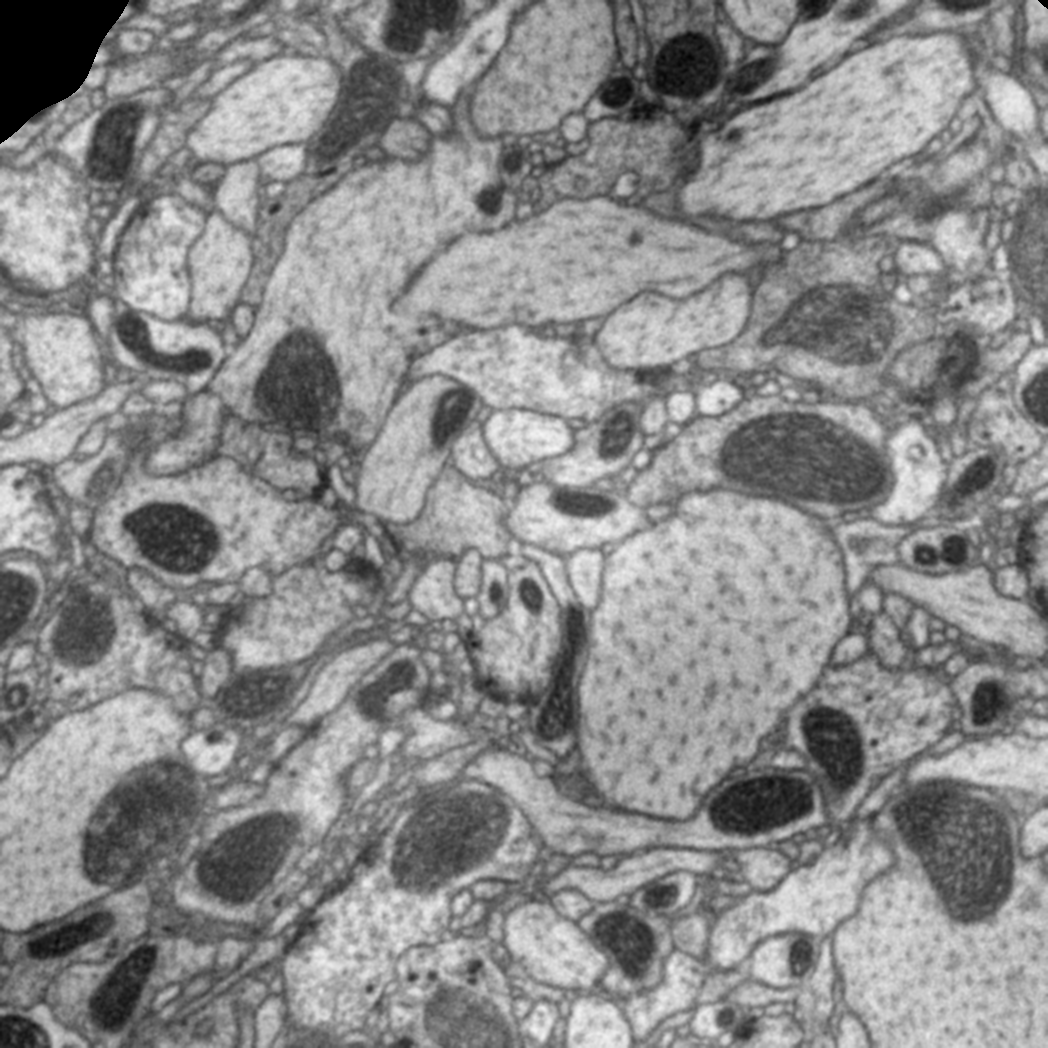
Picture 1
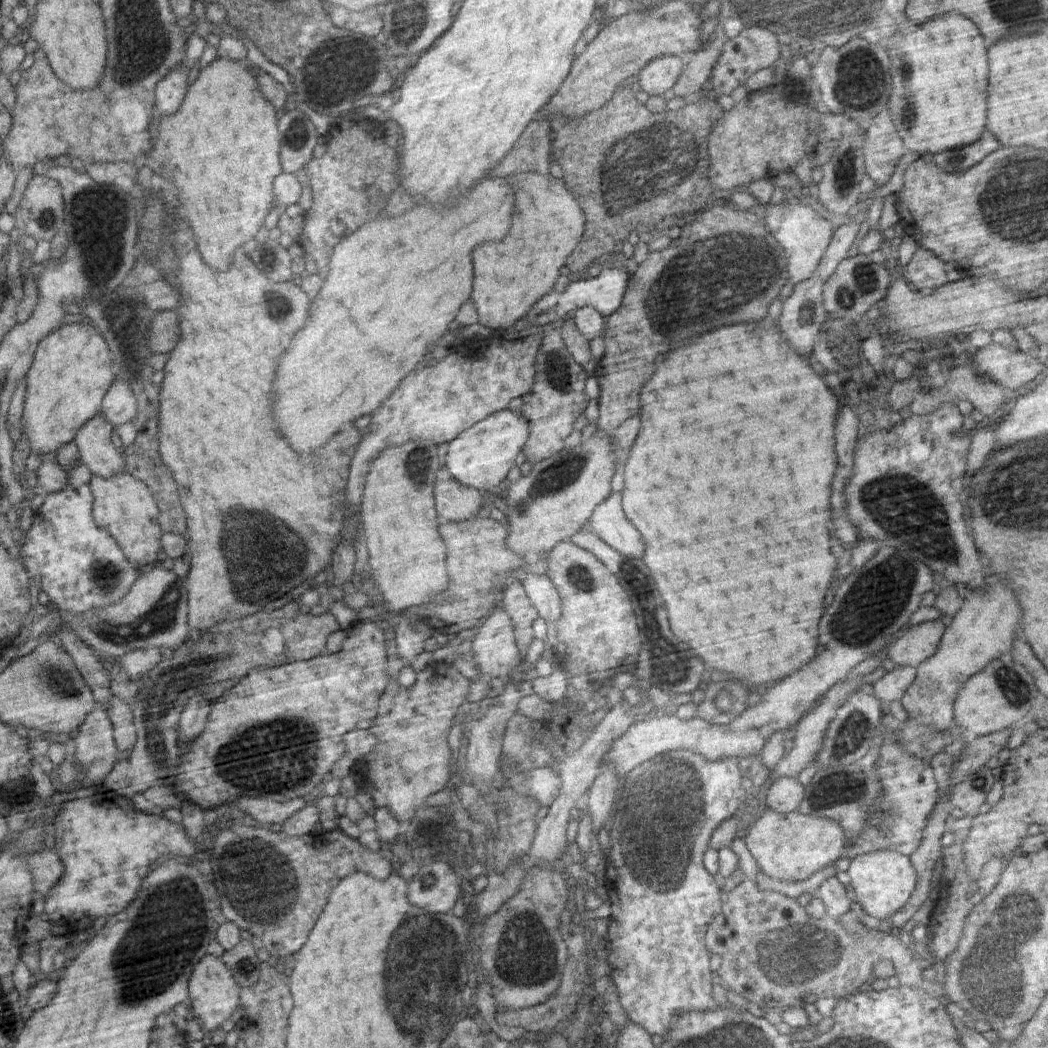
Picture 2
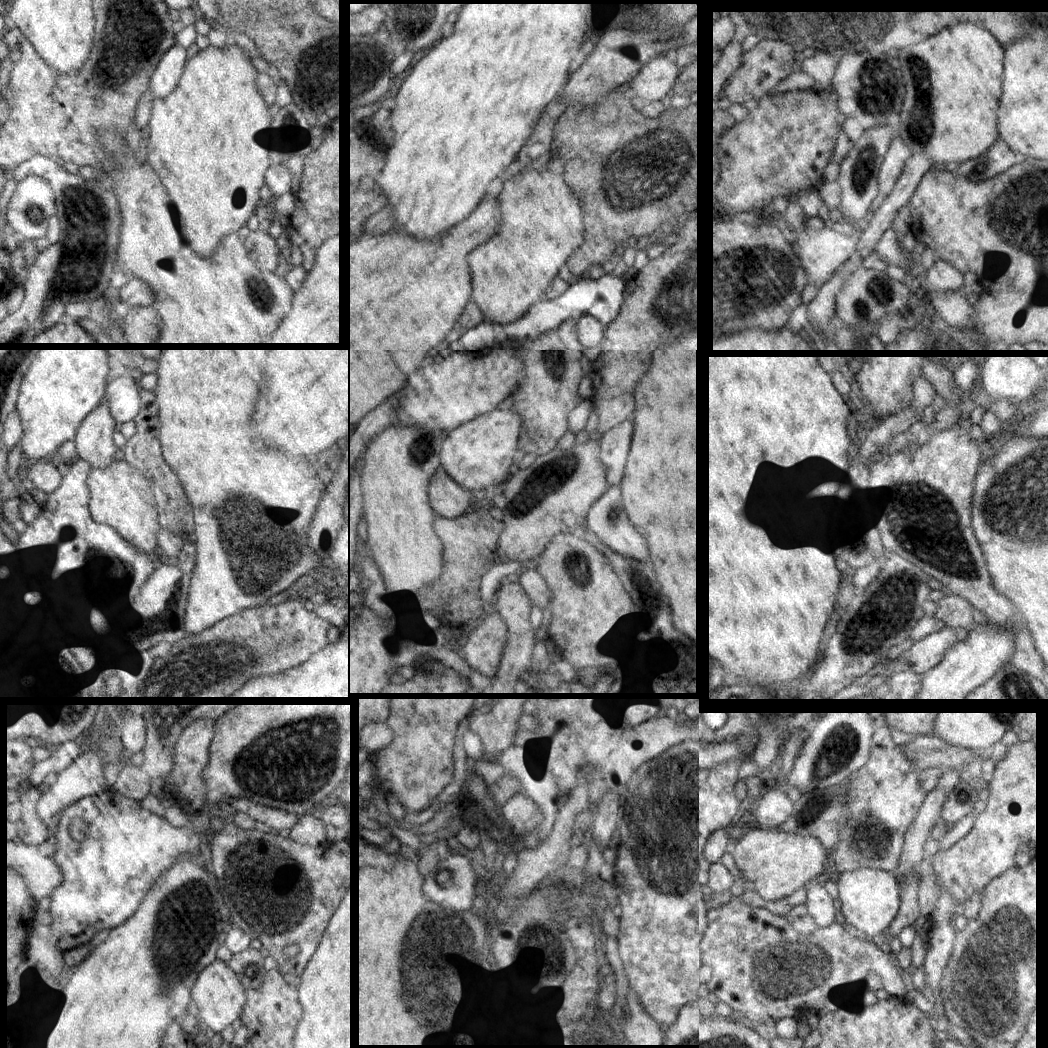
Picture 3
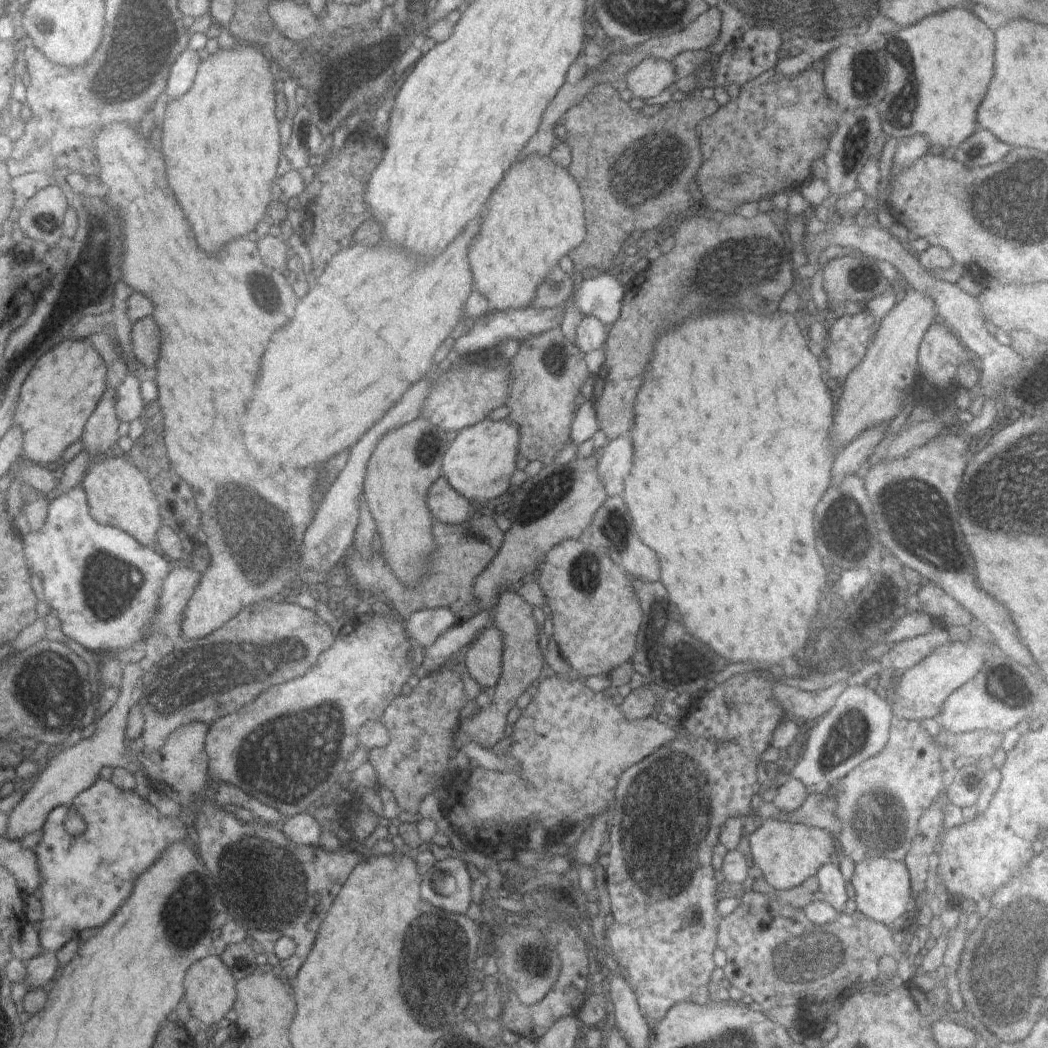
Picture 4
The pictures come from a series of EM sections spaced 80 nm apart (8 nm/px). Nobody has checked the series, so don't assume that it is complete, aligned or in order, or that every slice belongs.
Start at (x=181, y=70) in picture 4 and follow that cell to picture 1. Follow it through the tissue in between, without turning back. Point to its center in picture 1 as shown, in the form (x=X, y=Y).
(x=486, y=33)

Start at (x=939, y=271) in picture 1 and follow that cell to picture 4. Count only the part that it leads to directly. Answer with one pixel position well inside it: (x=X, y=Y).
(x=647, y=80)

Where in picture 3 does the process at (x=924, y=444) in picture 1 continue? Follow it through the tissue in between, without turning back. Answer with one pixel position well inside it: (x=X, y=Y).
(x=822, y=252)

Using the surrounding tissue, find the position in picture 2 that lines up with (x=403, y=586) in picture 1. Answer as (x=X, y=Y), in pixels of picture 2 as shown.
(x=473, y=658)

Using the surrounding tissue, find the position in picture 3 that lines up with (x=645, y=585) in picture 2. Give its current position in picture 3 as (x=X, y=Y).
(x=642, y=579)

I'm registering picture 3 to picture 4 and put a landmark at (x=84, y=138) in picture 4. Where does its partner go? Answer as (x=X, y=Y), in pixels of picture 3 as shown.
(x=73, y=131)

